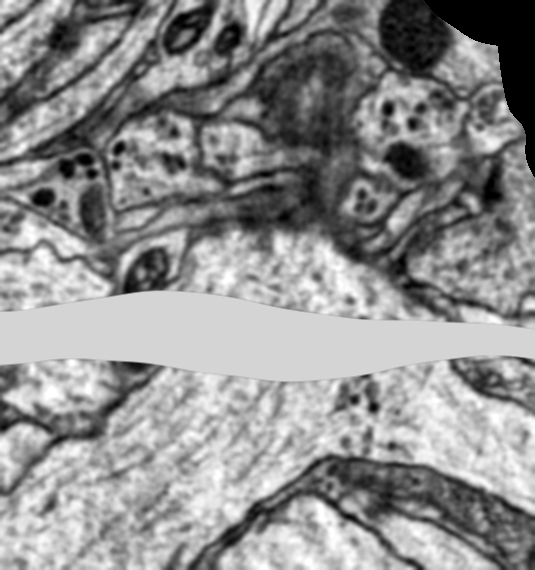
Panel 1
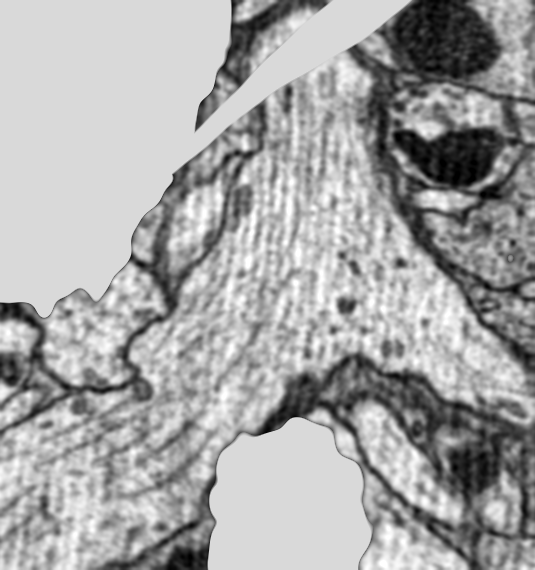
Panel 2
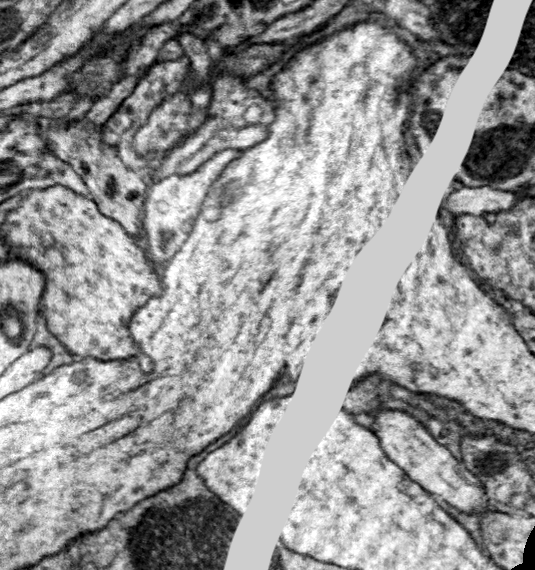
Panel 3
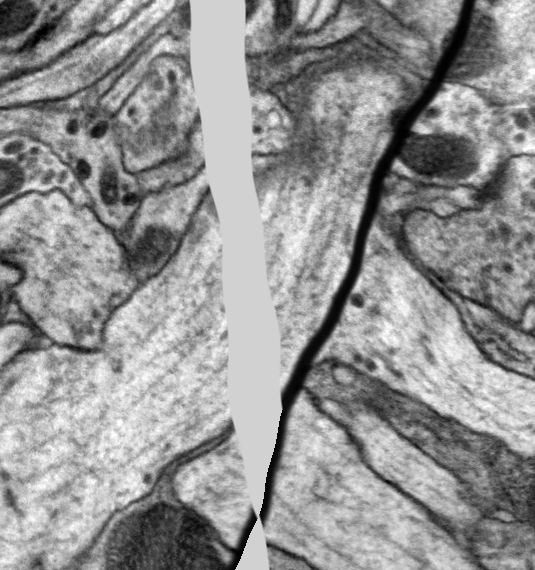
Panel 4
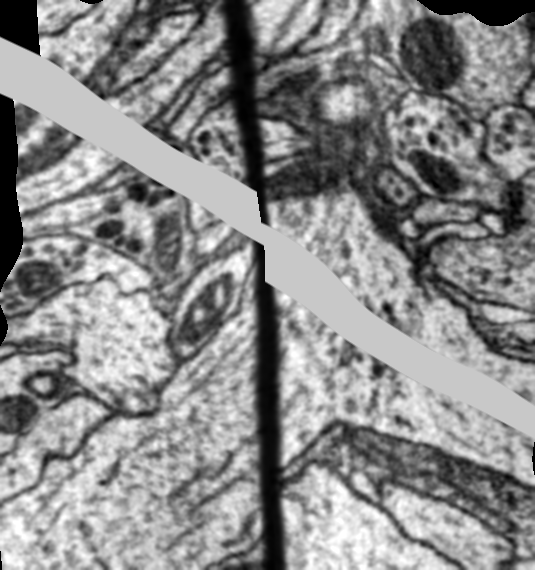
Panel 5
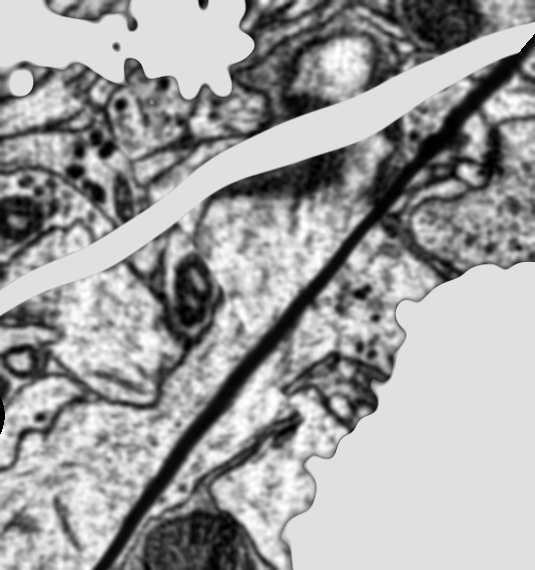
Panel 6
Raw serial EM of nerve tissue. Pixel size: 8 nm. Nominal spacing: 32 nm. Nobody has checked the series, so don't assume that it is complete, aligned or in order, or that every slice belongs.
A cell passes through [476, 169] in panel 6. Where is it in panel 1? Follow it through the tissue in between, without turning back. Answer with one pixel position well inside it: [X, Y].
[476, 202]

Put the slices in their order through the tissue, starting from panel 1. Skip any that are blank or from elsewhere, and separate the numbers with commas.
1, 5, 6, 4, 3, 2

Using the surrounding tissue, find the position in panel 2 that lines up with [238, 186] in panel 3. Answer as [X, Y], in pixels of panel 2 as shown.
[249, 193]

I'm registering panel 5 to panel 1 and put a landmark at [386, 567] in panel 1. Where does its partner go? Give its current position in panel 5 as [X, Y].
[401, 548]

